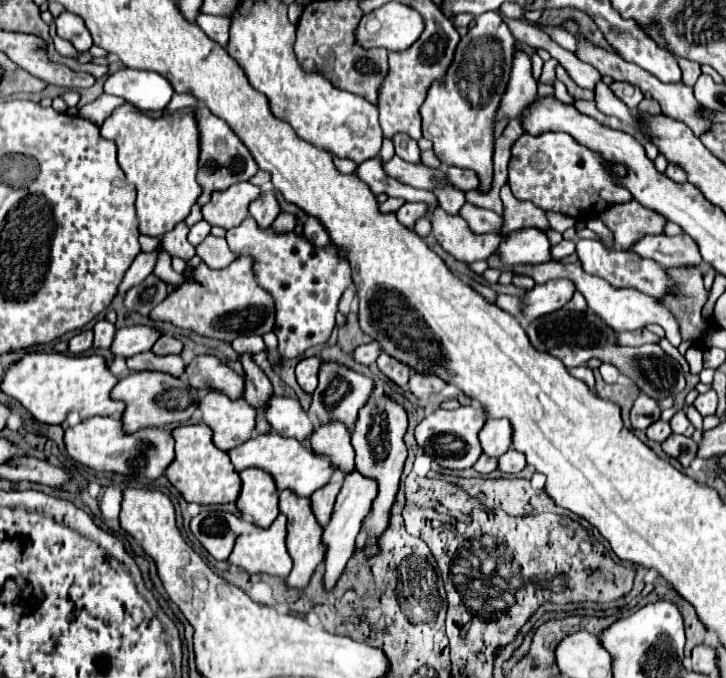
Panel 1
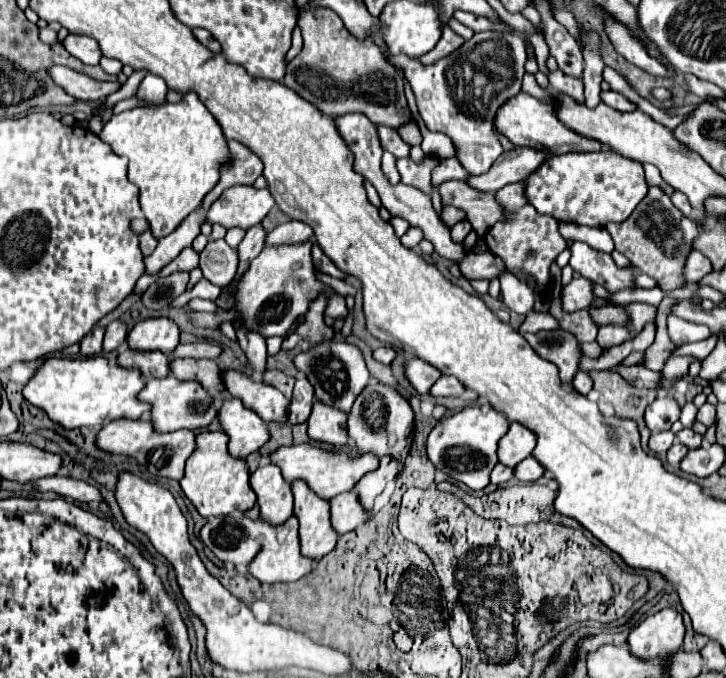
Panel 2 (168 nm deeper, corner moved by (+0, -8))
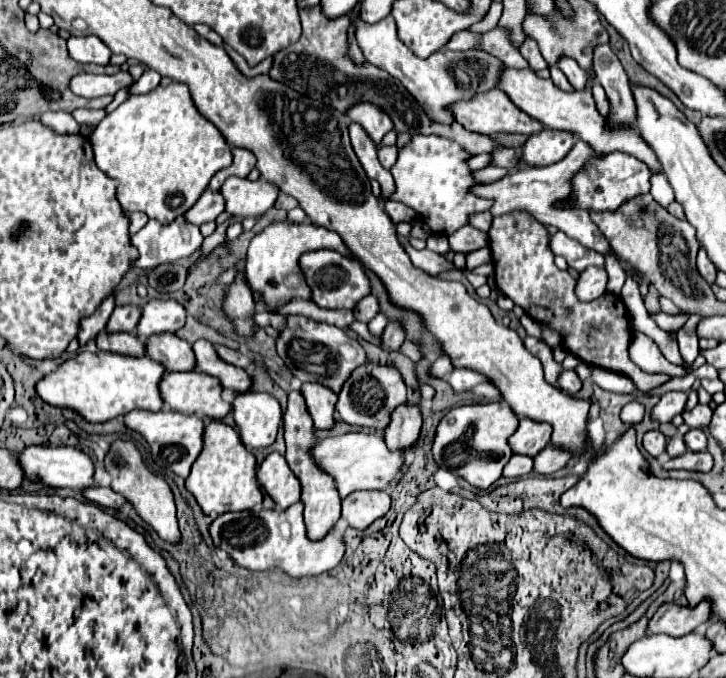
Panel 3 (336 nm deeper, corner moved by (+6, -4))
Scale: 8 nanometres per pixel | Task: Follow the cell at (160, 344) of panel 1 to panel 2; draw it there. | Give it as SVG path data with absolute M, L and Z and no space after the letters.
M199 342L199 344L179 344L177 350L173 352L173 358L209 358L209 360L217 360L221 354L221 346L219 344L211 344L211 342Z

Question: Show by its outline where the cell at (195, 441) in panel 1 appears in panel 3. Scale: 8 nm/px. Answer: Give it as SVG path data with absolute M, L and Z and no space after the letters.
M217 420L205 426L203 450L193 462L185 486L195 496L201 510L211 516L249 510L263 500L261 488L255 478L255 456L239 442L239 434L235 428L225 426Z

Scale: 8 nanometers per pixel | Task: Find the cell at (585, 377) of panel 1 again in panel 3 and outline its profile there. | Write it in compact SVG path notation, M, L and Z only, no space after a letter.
M563 370L557 384L559 384L561 390L567 392L567 394L577 394L577 392L581 390L581 378L577 376L575 370Z

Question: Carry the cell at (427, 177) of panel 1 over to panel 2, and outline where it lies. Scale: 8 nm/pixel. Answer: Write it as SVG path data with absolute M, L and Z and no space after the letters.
M443 182L439 186L439 192L443 204L451 204L467 212L467 220L471 222L479 238L483 238L495 222L501 222L505 218L503 206L495 200L495 194L479 192L471 188L467 182Z

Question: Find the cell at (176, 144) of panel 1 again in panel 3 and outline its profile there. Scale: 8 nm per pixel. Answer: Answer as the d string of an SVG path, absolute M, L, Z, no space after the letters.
M177 82L157 86L151 94L131 94L119 108L99 122L89 140L97 166L111 178L119 180L117 198L121 206L125 206L127 212L145 212L149 218L159 220L161 224L169 224L177 216L185 214L199 200L215 172L231 164L231 146L225 142L221 132L197 112L189 88Z

